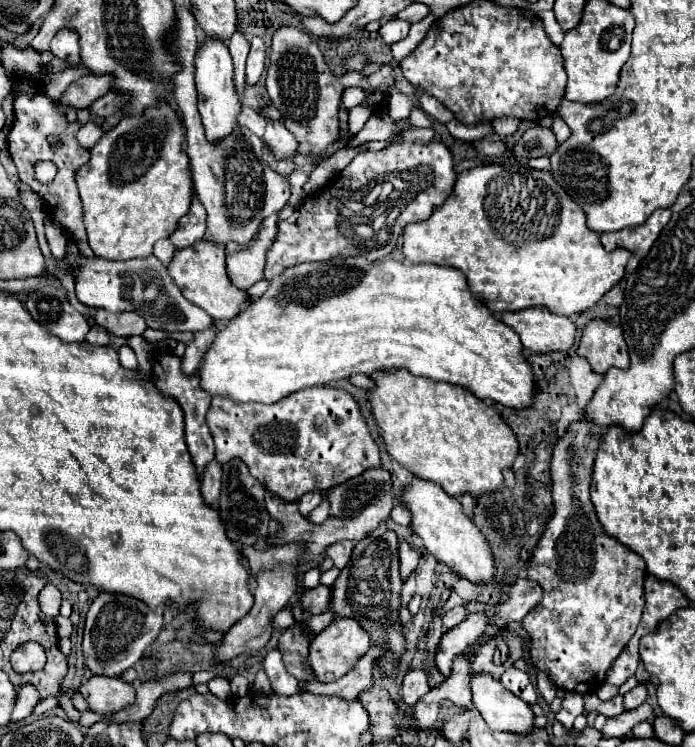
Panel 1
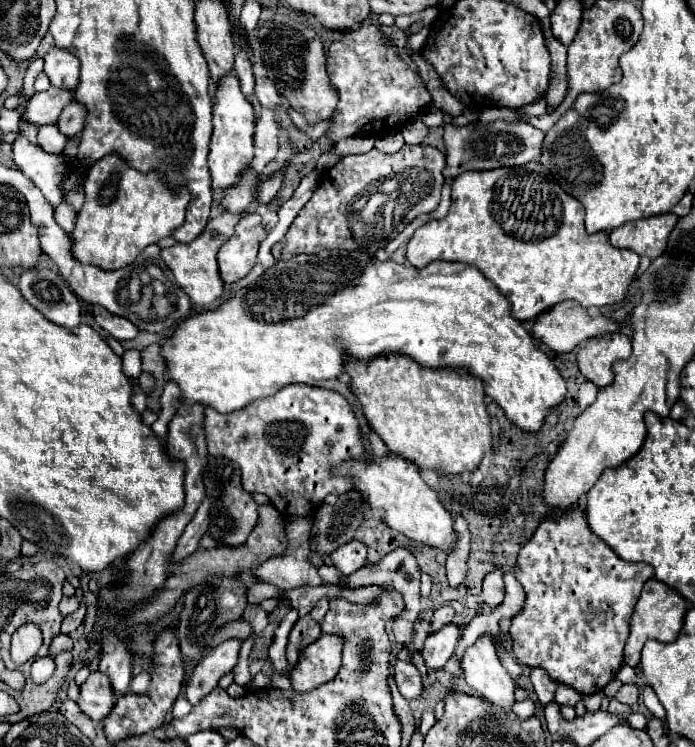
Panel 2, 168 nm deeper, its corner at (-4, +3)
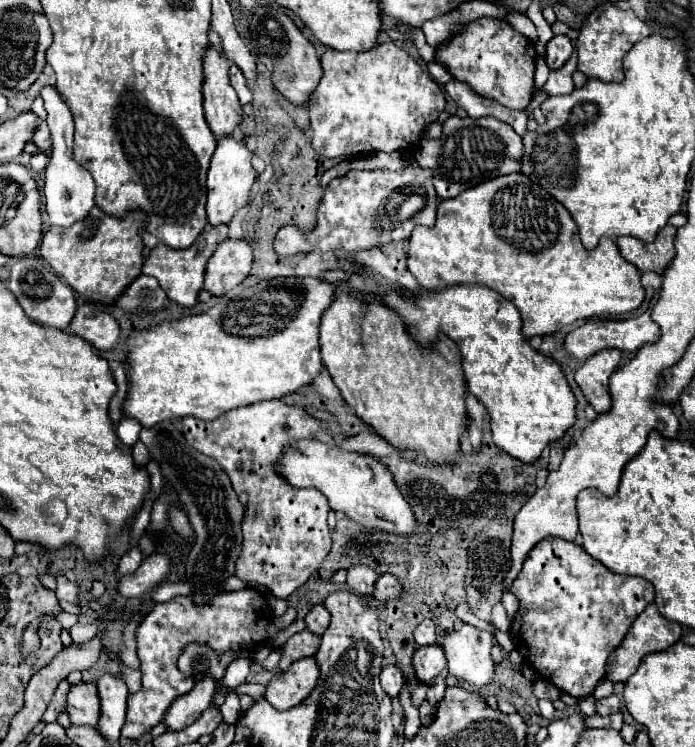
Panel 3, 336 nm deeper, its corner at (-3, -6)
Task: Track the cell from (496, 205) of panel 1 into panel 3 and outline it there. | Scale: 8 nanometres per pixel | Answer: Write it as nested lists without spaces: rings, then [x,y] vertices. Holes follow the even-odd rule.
[[[520,173],[488,179],[460,193],[456,199],[442,201],[438,205],[436,225],[432,229],[416,227],[412,231],[408,271],[428,291],[442,291],[462,283],[494,289],[520,311],[524,323],[522,333],[526,339],[556,333],[566,325],[596,315],[630,313],[644,301],[640,271],[620,255],[616,241],[602,237],[594,251],[586,251],[580,243],[578,227],[566,207]]]

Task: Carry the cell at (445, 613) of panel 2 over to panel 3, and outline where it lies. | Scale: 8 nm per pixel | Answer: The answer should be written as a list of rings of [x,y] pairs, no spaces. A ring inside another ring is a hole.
[[[424,619],[416,629],[414,629],[414,641],[416,645],[434,645],[436,643],[436,623],[432,619]]]

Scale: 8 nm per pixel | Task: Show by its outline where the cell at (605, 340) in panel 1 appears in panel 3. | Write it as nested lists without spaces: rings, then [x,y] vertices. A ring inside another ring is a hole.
[[[604,349],[586,359],[584,365],[576,371],[576,383],[580,385],[584,397],[596,409],[596,413],[606,413],[612,407],[608,379],[616,371],[620,357],[620,351]]]

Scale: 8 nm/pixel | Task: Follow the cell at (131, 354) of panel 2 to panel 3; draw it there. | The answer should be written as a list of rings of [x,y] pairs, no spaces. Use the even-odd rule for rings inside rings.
[[[124,417],[124,419],[120,421],[118,429],[116,429],[116,435],[118,435],[118,439],[120,439],[124,445],[134,447],[134,443],[138,441],[140,429],[142,429],[142,427],[140,427],[140,423],[138,423],[136,419],[128,419],[128,417]]]

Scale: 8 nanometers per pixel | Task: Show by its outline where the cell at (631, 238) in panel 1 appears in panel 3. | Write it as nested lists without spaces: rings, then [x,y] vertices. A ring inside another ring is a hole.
[[[666,225],[652,243],[644,243],[634,237],[620,237],[616,239],[616,243],[620,247],[622,257],[632,265],[636,265],[642,273],[654,271],[662,275],[676,255],[674,239],[676,239],[676,227]]]

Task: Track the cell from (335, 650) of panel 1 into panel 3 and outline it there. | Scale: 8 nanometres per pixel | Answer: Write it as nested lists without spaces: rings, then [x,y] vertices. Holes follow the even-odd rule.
[[[300,659],[292,663],[288,671],[278,673],[266,685],[264,697],[278,711],[296,707],[304,697],[310,695],[312,687],[318,681],[318,667],[314,659]]]

